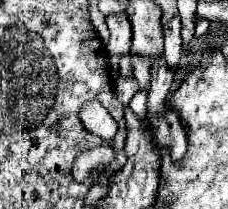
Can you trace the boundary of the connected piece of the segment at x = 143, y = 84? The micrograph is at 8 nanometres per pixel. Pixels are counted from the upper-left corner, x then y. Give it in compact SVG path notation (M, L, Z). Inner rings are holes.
M132 57L132 69L134 69L134 79L138 81L142 91L150 89L150 61L142 57Z

